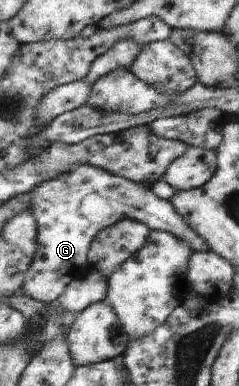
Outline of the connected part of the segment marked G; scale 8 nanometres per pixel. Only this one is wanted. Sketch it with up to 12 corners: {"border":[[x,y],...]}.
{"border":[[75,165],[30,192],[20,292],[56,301],[124,218],[210,251],[147,185]]}

